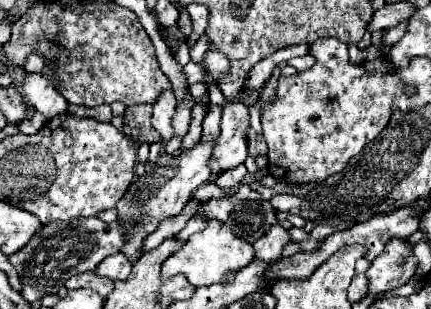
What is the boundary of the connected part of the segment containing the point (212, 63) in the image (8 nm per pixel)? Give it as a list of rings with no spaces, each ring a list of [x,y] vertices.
[[[209,52],[209,54],[205,54],[205,68],[217,80],[217,78],[221,78],[221,74],[225,74],[225,70],[229,70],[229,60],[223,54]]]

